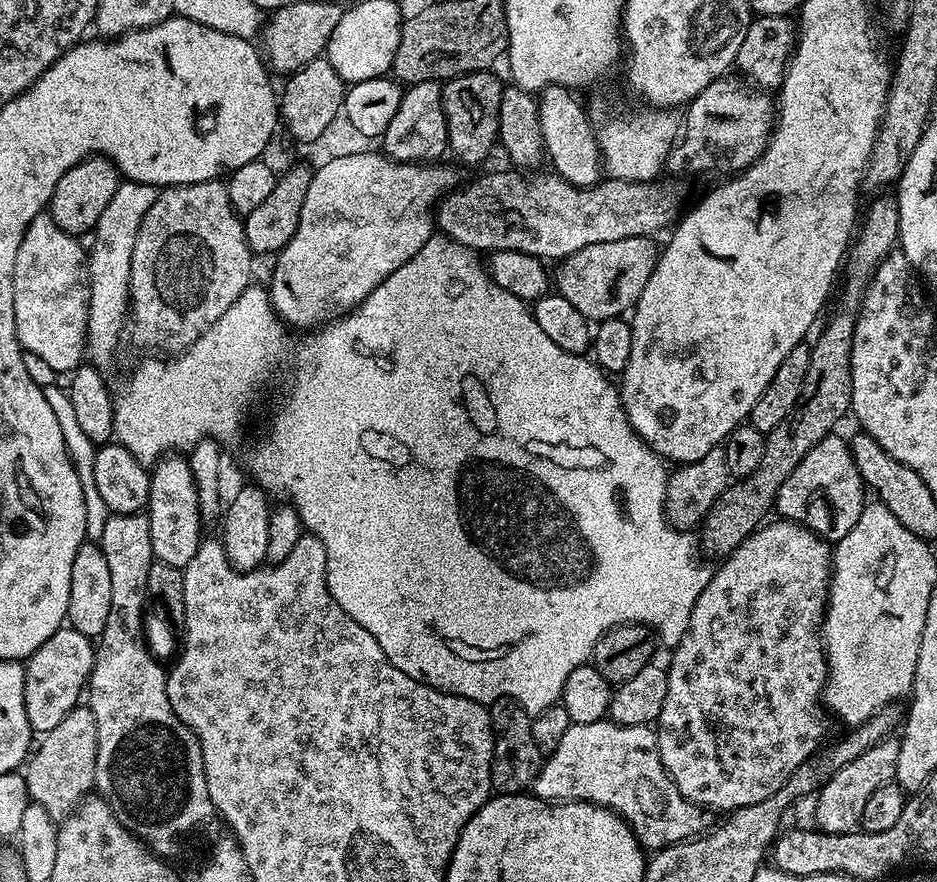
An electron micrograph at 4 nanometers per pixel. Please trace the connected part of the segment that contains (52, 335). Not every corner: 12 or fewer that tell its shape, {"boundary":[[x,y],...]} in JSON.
{"boundary":[[41,214],[14,262],[24,352],[86,360],[85,245]]}

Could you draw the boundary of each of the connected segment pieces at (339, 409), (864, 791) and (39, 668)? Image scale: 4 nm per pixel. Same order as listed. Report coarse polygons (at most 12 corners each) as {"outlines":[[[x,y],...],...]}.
{"outlines":[[[434,234],[114,396],[227,442],[402,674],[559,701],[713,569],[619,387]],[[899,739],[846,762],[815,793],[815,827],[851,832],[893,783]],[[59,628],[24,664],[26,718],[54,730],[81,703],[96,648]]]}

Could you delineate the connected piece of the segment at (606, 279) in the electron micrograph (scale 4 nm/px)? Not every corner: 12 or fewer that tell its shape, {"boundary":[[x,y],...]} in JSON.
{"boundary":[[652,236],[582,246],[554,288],[589,322],[623,317],[650,282]]}

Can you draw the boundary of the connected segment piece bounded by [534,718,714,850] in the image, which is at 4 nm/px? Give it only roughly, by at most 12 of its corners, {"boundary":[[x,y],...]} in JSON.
{"boundary":[[572,723],[534,794],[585,800],[645,850],[693,840],[711,811],[680,793],[656,729]]}

